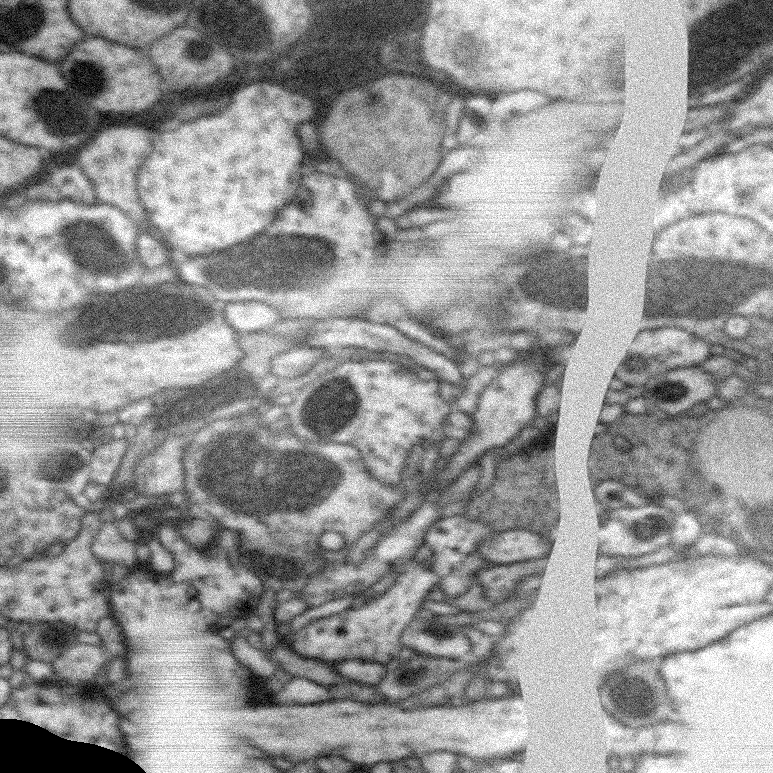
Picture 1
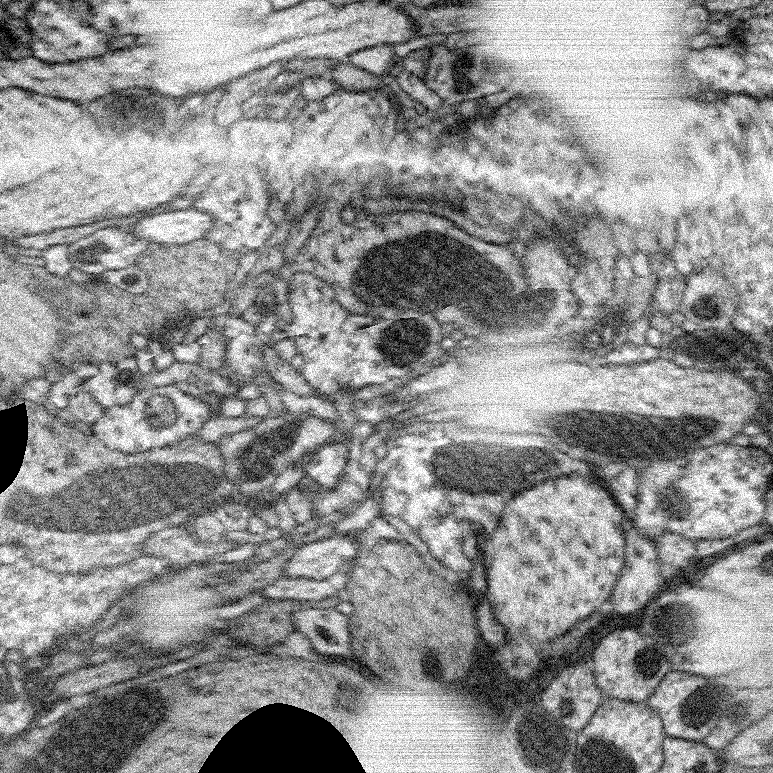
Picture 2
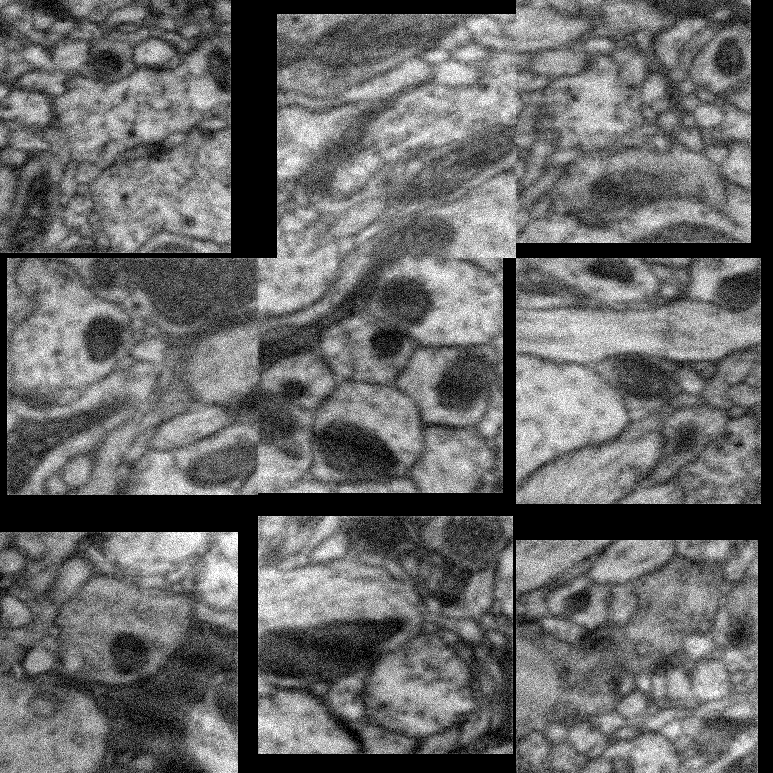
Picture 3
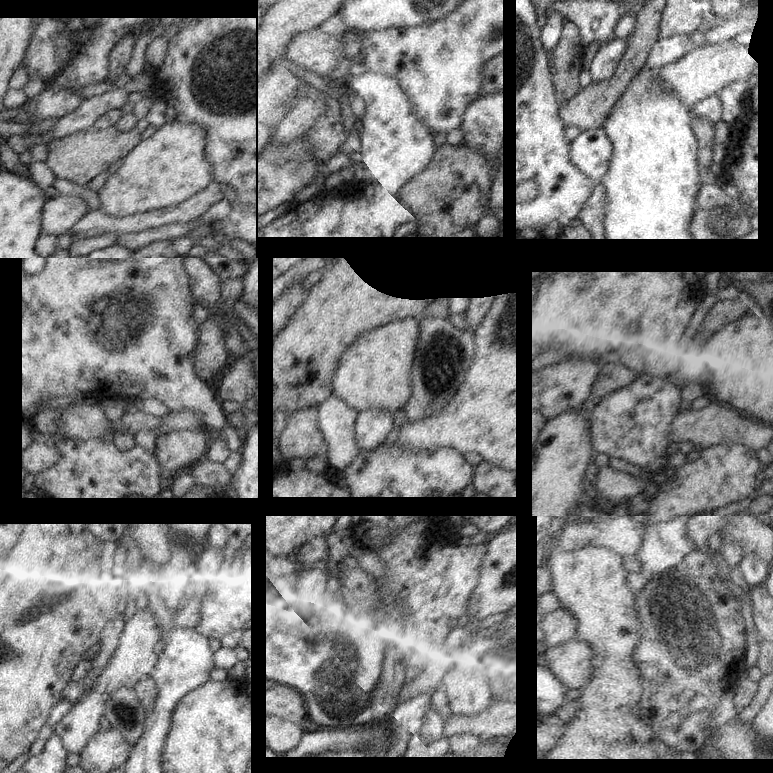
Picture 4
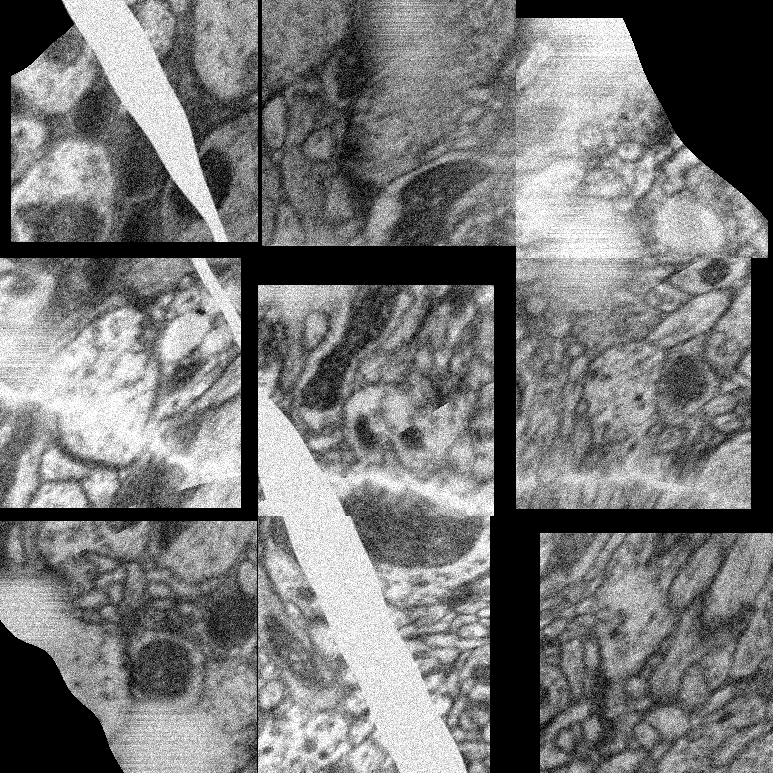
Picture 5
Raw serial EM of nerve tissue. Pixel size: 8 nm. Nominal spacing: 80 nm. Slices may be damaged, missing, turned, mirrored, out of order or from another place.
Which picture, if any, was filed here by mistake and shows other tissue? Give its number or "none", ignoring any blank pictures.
4

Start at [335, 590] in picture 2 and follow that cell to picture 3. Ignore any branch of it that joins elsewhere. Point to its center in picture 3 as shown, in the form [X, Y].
[16, 615]

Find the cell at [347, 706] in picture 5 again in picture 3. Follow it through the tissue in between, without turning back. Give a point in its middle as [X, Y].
[31, 108]

